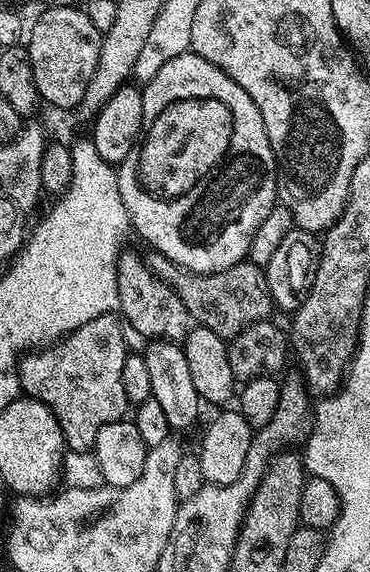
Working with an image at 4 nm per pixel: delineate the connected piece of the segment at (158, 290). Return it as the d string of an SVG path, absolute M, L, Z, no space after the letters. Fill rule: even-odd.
M120 252L117 262L117 295L121 295L121 317L144 339L182 342L187 330L192 328L191 317L185 311L185 303L163 280L147 266L144 254Z

